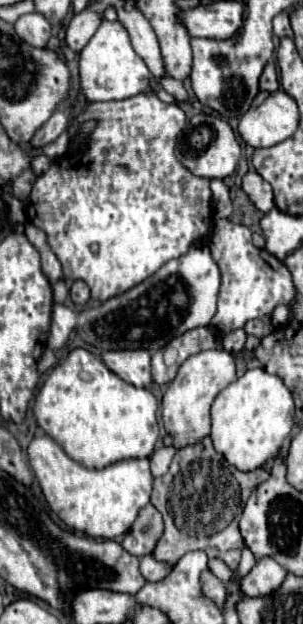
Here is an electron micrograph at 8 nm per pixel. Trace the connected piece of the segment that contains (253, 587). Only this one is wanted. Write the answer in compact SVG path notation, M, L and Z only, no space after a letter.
M259 559L247 577L241 579L239 587L245 597L265 597L281 587L287 571L275 559Z

